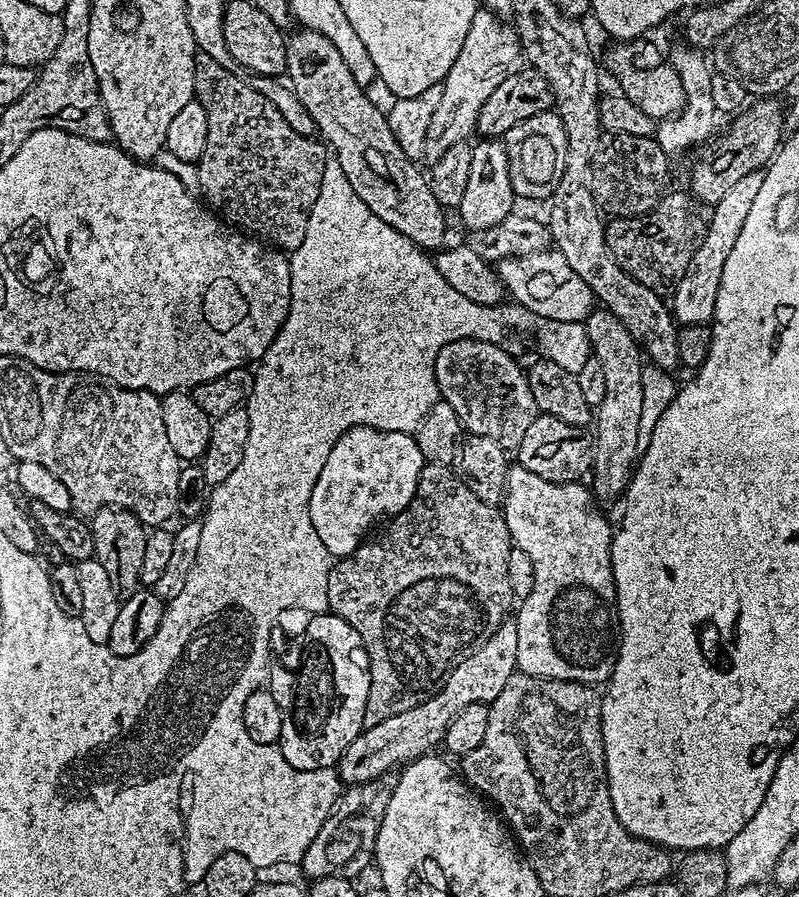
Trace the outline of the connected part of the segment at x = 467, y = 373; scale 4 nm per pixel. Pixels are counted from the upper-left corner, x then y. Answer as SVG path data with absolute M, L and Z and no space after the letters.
M485 340L450 342L436 359L436 387L469 433L484 435L504 450L516 450L536 420L538 409L525 369L516 365L506 349Z

